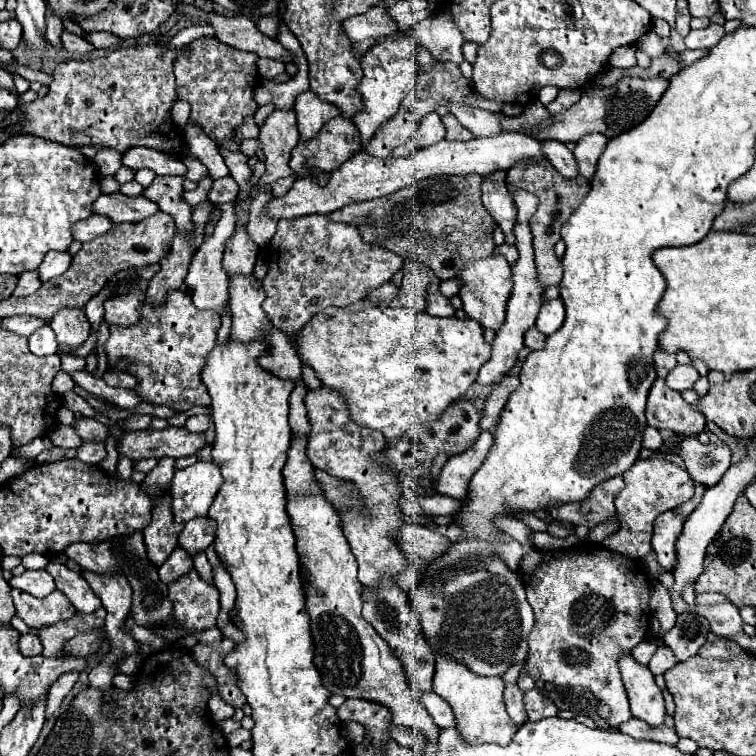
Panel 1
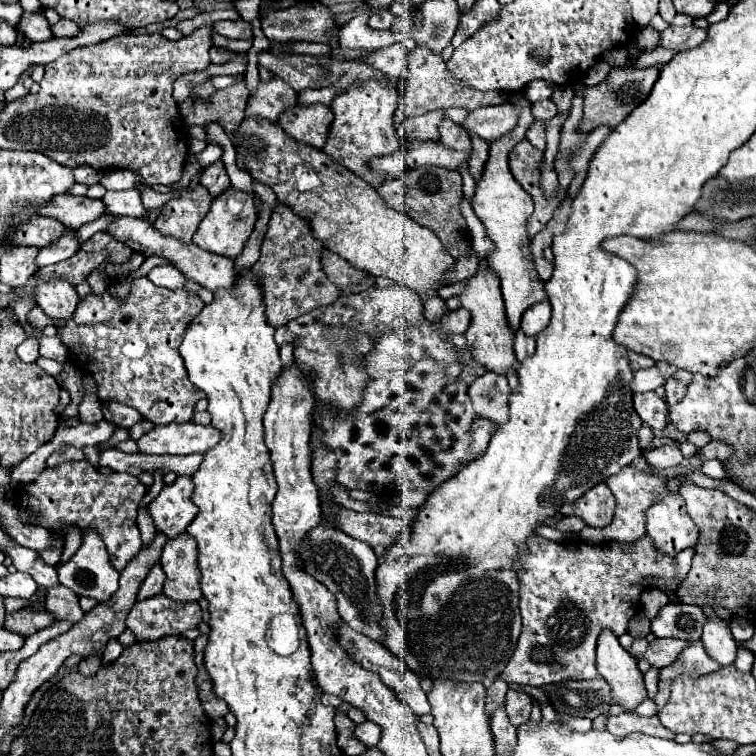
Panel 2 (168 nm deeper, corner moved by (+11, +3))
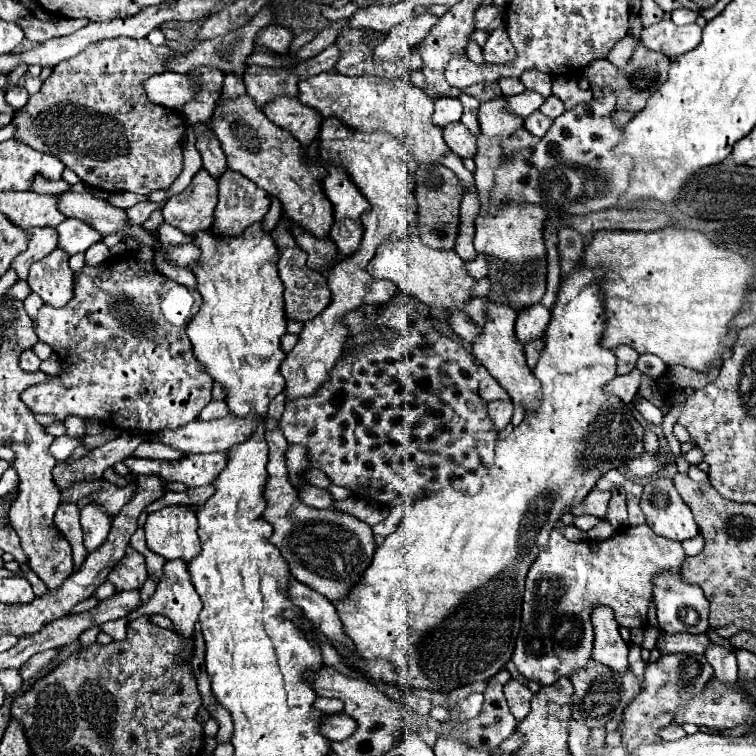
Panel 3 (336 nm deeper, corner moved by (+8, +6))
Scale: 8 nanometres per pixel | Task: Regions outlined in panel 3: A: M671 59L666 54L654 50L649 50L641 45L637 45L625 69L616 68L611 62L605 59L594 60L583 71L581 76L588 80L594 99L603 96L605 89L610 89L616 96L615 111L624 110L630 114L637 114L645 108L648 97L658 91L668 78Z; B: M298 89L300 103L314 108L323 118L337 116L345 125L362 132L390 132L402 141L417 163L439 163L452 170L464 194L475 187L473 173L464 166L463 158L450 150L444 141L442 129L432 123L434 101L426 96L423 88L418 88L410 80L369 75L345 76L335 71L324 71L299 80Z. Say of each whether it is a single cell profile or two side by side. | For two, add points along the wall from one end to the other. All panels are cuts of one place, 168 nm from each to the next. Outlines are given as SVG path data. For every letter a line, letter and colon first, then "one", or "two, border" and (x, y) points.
A: one
B: one

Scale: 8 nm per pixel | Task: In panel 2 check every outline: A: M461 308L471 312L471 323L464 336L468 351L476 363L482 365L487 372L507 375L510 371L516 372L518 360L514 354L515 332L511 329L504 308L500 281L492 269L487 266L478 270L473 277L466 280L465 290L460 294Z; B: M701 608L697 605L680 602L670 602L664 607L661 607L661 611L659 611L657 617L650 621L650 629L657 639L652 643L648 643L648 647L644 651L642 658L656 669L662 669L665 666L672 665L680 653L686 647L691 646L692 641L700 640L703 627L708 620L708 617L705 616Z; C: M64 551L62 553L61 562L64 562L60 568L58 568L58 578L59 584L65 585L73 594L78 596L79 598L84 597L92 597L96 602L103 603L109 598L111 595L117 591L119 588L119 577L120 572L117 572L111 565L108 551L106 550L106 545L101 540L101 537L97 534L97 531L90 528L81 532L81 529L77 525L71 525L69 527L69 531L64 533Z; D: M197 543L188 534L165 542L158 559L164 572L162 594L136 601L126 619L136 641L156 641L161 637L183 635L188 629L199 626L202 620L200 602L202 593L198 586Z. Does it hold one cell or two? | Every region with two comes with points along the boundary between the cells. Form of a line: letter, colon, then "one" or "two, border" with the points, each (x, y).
A: one
B: two, border (657, 638), (673, 637), (691, 642)
C: two, border (82, 532), (77, 550), (64, 562)
D: two, border (162, 594), (174, 601), (197, 603)

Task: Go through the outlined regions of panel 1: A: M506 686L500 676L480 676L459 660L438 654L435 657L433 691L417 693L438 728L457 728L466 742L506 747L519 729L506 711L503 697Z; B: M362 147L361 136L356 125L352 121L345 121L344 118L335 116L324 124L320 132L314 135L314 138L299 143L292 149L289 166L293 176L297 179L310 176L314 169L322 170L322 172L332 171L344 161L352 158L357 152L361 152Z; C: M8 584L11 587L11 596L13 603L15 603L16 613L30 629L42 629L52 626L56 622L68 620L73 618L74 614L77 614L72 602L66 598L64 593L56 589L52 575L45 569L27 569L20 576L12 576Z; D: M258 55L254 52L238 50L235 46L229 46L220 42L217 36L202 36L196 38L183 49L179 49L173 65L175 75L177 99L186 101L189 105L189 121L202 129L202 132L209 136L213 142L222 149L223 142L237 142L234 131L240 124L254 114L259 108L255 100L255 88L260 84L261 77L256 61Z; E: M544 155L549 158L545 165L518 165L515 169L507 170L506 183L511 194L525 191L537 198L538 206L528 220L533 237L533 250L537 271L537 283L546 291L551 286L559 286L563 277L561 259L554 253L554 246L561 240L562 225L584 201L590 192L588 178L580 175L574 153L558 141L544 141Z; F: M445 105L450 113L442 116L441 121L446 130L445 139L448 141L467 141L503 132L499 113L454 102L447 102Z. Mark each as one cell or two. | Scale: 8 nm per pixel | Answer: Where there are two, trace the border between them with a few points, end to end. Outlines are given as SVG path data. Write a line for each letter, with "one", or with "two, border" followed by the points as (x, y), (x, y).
A: two, border (433, 691), (449, 706), (456, 720), (456, 727)
B: one
C: two, border (11, 588), (17, 587), (37, 597), (44, 597), (55, 589)
D: one
E: two, border (549, 162), (564, 177), (570, 178), (579, 175)
F: two, border (450, 113), (463, 125), (474, 137)

